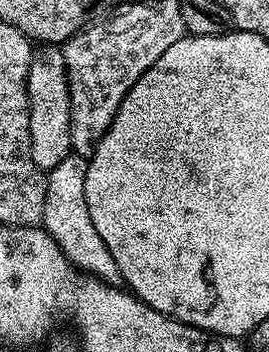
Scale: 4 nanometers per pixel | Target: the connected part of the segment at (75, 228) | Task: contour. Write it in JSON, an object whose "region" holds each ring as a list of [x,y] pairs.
{"region":[[[76,154],[63,158],[54,169],[47,172],[47,198],[43,227],[49,232],[63,250],[66,258],[83,272],[88,272],[96,280],[104,284],[117,286],[122,283],[119,266],[115,266],[115,258],[111,258],[111,250],[103,246],[103,238],[99,238],[99,230],[95,230],[95,222],[91,222],[91,210],[87,210],[87,166],[88,159]]]}

